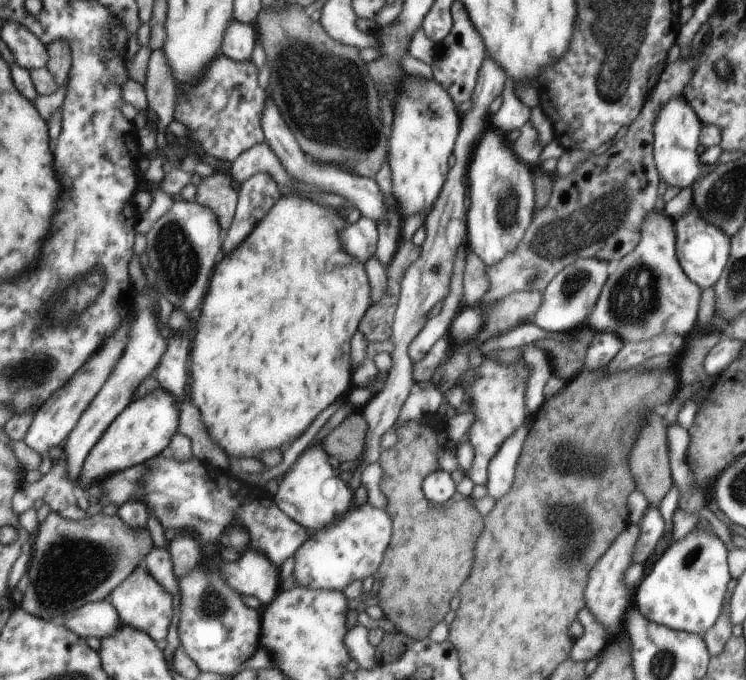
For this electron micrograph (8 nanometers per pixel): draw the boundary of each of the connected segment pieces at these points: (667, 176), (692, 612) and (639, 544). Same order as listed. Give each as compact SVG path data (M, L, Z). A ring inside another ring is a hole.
M683 96L673 97L661 108L654 126L653 154L656 157L656 167L660 177L667 186L682 188L691 187L699 176L707 174L715 166L702 165L697 160L697 144L699 144L700 119L695 116L696 111L689 108L689 103Z
M695 527L680 540L673 540L664 553L650 566L636 590L635 606L639 612L652 623L675 630L699 634L703 633L715 622L720 611L725 586L730 574L725 562L726 546L705 527Z
M657 507L647 508L644 516L636 525L640 526L640 536L637 538L635 550L633 550L632 561L644 564L663 536L665 526Z

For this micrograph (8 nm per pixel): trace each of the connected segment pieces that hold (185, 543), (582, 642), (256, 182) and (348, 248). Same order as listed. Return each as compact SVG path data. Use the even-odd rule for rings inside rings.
M183 531L169 543L177 578L198 566L197 562L202 558L199 542L201 540L193 532Z
M582 608L577 613L577 620L583 626L583 633L569 649L569 657L575 662L587 662L592 657L597 657L608 642L606 630L587 608Z
M256 172L240 182L236 195L234 215L221 245L224 255L240 246L280 193L277 183L266 172Z
M359 216L359 219L352 224L345 222L340 232L345 252L351 254L363 266L369 257L373 257L377 235L374 220L363 216Z

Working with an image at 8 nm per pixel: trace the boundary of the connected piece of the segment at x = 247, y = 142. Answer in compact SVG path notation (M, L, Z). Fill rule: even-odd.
M223 51L213 60L209 66L207 77L198 85L189 85L183 92L177 95L174 112L174 120L182 123L188 131L189 139L199 143L202 154L207 154L221 162L233 162L244 150L251 149L256 143L264 140L263 126L261 126L261 112L267 102L265 90L257 85L257 67L251 63L250 58L244 61L234 61L227 58Z

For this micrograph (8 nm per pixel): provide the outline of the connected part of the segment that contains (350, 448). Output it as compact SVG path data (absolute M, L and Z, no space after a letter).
M349 413L322 440L326 454L336 458L339 463L356 460L357 454L361 454L361 450L364 450L363 436L366 436L365 428L368 428L365 421L359 413Z

